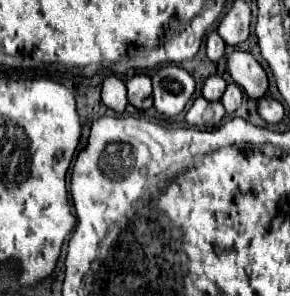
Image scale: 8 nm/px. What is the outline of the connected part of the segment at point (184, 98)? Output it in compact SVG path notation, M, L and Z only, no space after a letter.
M166 64L152 74L154 86L154 108L160 114L176 116L190 102L196 82L194 78L176 64Z

